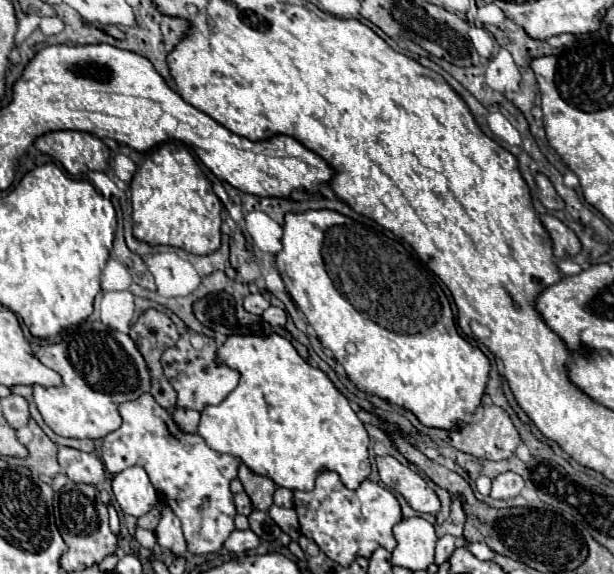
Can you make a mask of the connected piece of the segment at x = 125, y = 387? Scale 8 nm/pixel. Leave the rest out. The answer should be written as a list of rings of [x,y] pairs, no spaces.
[[[85,320],[69,328],[61,342],[41,346],[33,356],[47,368],[53,368],[63,380],[57,388],[33,386],[33,400],[45,424],[65,438],[105,438],[121,426],[117,406],[151,390],[149,372],[135,342],[129,334],[109,330],[101,322]]]

